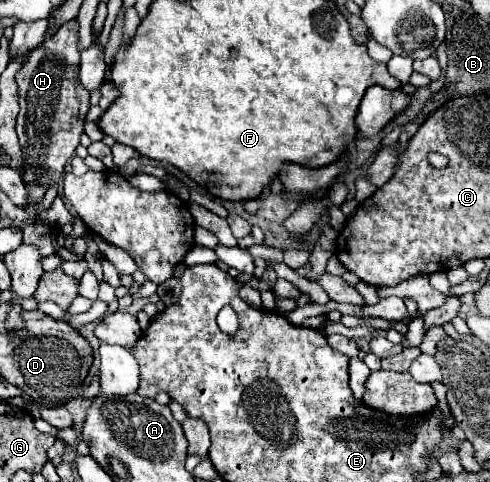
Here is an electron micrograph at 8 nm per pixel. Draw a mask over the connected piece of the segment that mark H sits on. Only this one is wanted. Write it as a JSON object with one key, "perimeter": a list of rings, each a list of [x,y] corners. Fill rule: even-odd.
{"perimeter":[[[74,19],[64,23],[54,37],[46,39],[36,51],[32,51],[16,73],[20,103],[16,131],[26,165],[24,181],[28,183],[48,185],[50,181],[58,181],[84,133],[90,95],[78,81],[78,65],[78,21]]]}

